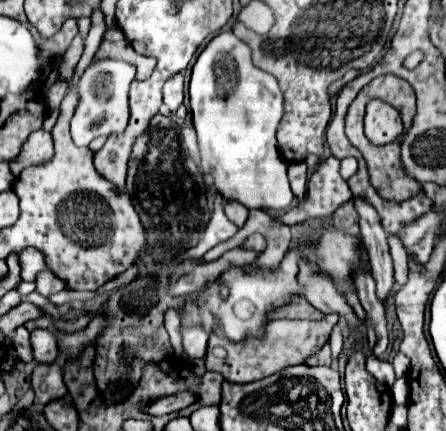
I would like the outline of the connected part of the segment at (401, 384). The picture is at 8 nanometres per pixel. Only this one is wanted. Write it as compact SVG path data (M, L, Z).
M398 378L396 382L394 382L394 386L392 386L392 400L396 400L396 402L408 402L408 380L406 378Z

